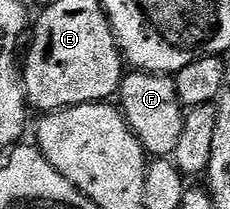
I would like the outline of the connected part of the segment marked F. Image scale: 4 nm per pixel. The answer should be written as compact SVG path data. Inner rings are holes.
M143 72L125 73L118 91L119 98L119 109L136 139L144 145L144 153L153 159L175 155L186 113L186 107L180 103L175 77Z

